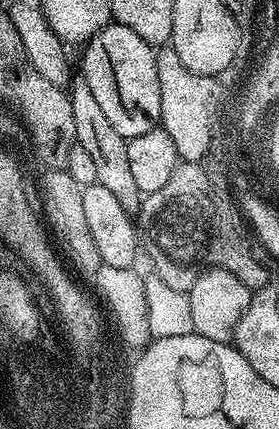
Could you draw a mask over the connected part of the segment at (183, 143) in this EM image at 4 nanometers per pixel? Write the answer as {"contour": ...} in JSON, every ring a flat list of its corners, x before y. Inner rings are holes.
{"contour":[[161,46,155,52,155,74,159,82,159,110,161,111,160,127,171,134,175,150,182,161,201,156,204,153,205,141,208,139,210,116,213,116,215,89,210,80,190,75,181,68,179,54,172,46]]}

